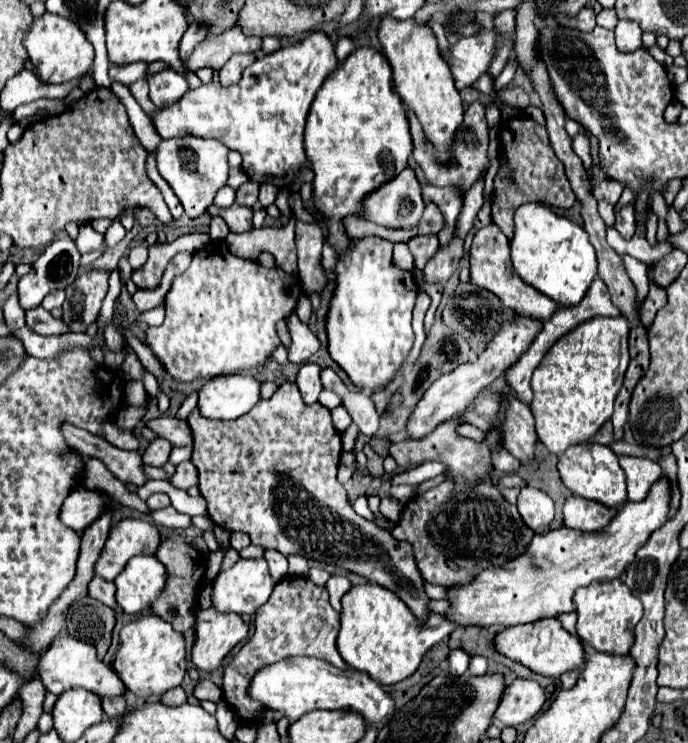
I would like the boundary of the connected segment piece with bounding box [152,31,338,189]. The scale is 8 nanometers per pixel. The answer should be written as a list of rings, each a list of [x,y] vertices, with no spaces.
[[[314,31],[306,39],[284,49],[280,47],[278,51],[264,55],[262,59],[252,63],[248,69],[244,69],[242,79],[234,87],[220,87],[220,83],[208,83],[196,91],[186,91],[176,105],[160,109],[160,113],[156,113],[152,121],[162,139],[196,135],[222,141],[228,149],[234,149],[242,155],[242,169],[250,181],[272,183],[280,189],[286,189],[296,181],[298,173],[308,167],[308,157],[304,149],[304,121],[316,97],[316,91],[336,67],[338,59],[334,53],[332,37],[324,31]]]

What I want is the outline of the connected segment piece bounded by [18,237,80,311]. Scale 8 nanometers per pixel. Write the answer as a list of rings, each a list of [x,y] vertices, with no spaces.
[[[64,237],[64,239],[56,239],[52,241],[44,251],[42,255],[38,257],[36,263],[32,263],[32,271],[24,277],[20,277],[18,281],[18,297],[20,297],[20,307],[24,311],[28,309],[34,309],[42,303],[42,299],[52,293],[52,291],[58,291],[58,289],[66,289],[74,279],[76,279],[76,273],[78,273],[78,261],[80,261],[80,253],[74,245],[74,241],[70,237]]]

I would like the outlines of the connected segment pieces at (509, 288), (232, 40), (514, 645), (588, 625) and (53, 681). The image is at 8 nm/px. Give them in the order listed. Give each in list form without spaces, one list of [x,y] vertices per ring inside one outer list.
[[[494,223],[478,229],[474,235],[472,249],[470,249],[470,281],[474,285],[484,287],[484,289],[492,291],[494,295],[498,295],[504,307],[510,307],[516,313],[530,317],[530,319],[546,321],[560,307],[560,305],[556,305],[556,301],[550,301],[548,297],[544,297],[544,293],[532,289],[532,285],[524,283],[520,279],[520,275],[514,273],[512,263],[508,261],[508,239]]]
[[[236,25],[228,29],[228,33],[222,33],[212,41],[202,41],[186,61],[186,67],[190,71],[196,71],[200,67],[220,69],[228,61],[228,57],[236,53],[254,53],[256,57],[262,57],[262,39],[244,35],[242,27]]]
[[[540,619],[534,623],[508,627],[506,631],[498,633],[496,649],[514,661],[520,661],[534,673],[540,673],[546,677],[560,677],[562,673],[576,671],[586,663],[586,651],[582,643],[578,641],[576,635],[570,635],[568,631],[564,631],[558,619]]]
[[[618,577],[612,581],[594,581],[586,587],[580,587],[574,595],[574,603],[578,613],[576,633],[582,643],[604,653],[624,655],[630,651],[634,627],[642,617],[642,605]]]
[[[70,635],[56,637],[52,645],[48,647],[48,651],[42,653],[40,679],[44,687],[54,695],[62,695],[68,689],[78,689],[78,687],[92,691],[100,697],[122,697],[126,693],[126,687],[120,681],[120,677],[116,675],[116,671],[96,657],[96,647],[88,643],[80,643],[78,639]]]

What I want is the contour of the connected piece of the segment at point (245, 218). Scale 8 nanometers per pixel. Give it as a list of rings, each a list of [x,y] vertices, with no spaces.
[[[232,205],[224,211],[218,211],[216,207],[212,207],[212,215],[222,215],[224,221],[228,223],[232,233],[246,233],[252,231],[252,209],[244,207],[244,205]]]

